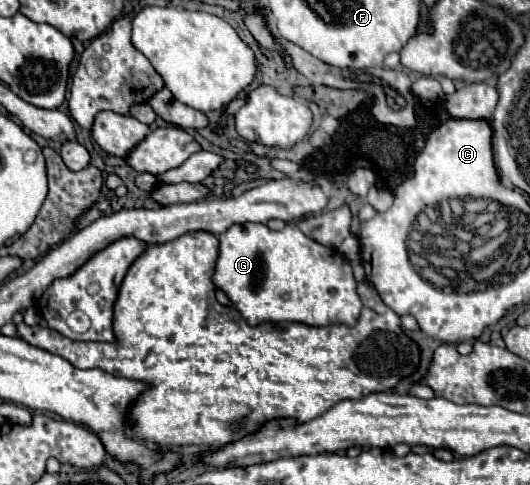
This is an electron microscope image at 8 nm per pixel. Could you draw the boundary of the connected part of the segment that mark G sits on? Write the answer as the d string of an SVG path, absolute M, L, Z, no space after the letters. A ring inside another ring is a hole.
M241 223L229 227L219 235L219 259L213 273L213 283L233 303L249 325L267 321L289 321L311 327L327 327L343 323L353 327L361 315L361 299L357 295L357 281L349 261L333 247L325 247L299 231L295 223L287 223L283 231L271 231L263 223Z

